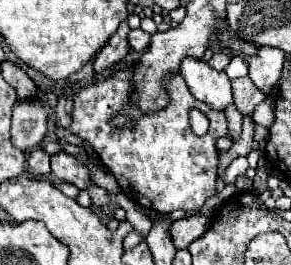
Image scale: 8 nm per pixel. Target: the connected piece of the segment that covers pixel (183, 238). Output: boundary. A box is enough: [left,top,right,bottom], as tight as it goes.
[171,215,211,249]

